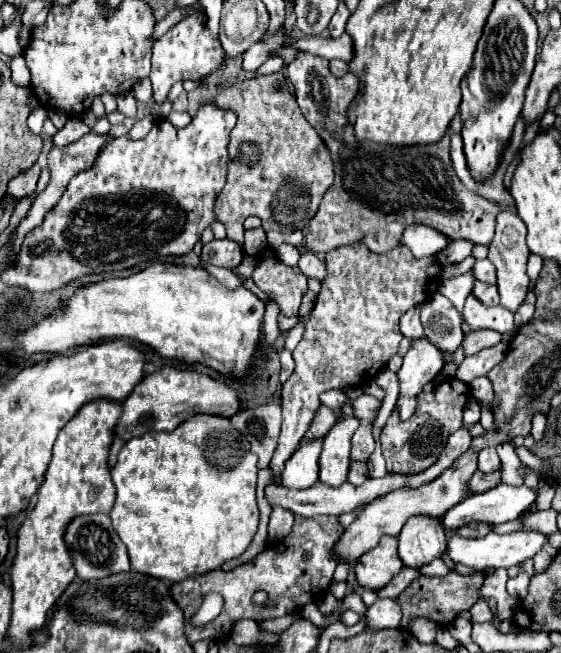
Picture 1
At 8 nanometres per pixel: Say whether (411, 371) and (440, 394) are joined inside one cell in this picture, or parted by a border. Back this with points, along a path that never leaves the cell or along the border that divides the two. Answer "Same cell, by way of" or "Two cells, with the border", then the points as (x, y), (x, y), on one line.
Two cells, with the border (396, 408), (401, 419), (410, 418), (416, 409), (417, 402), (415, 397), (420, 392), (423, 392)

